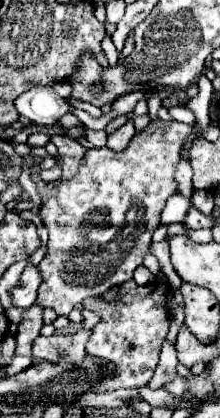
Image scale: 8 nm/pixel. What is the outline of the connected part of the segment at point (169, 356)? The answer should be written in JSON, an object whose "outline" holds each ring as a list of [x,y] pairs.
{"outline":[[[165,341],[165,343],[163,343],[163,349],[161,349],[159,365],[157,365],[155,375],[153,375],[153,379],[149,381],[149,385],[147,385],[147,387],[151,387],[151,389],[159,389],[159,387],[163,387],[165,383],[169,383],[169,381],[171,381],[171,377],[173,377],[173,375],[177,375],[175,367],[177,367],[177,353],[175,353],[175,345],[171,345],[169,341]]]}

